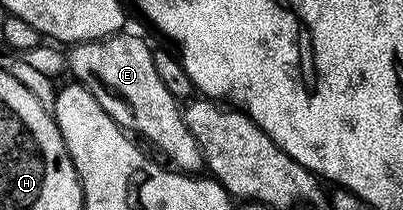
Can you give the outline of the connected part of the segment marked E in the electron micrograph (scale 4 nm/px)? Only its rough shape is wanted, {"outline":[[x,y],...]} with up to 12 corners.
{"outline":[[125,34],[72,44],[68,74],[176,170],[205,158],[154,48]]}

